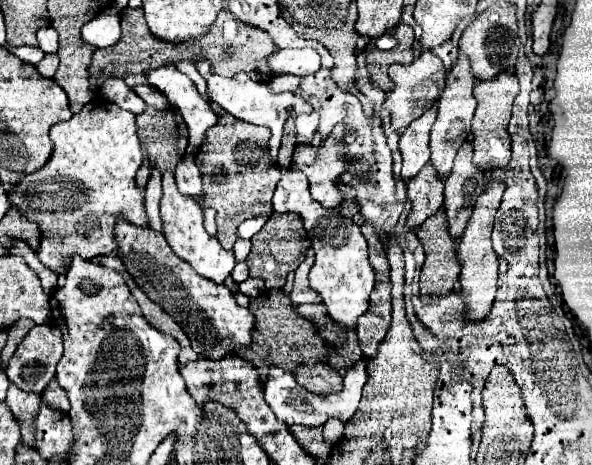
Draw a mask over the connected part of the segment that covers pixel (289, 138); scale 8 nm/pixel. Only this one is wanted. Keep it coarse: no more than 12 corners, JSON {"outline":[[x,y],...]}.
{"outline":[[295,120],[285,124],[279,166],[289,168],[295,150]]}

